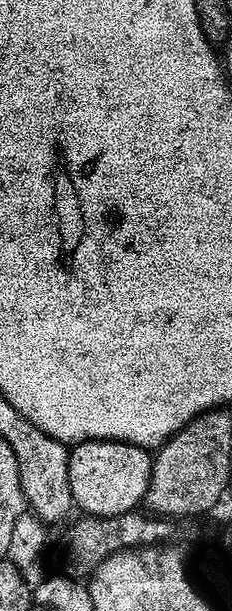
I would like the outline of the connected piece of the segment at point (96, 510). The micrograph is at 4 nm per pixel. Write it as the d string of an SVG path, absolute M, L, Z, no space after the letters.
M86 439L70 448L69 489L80 512L101 517L123 515L136 510L146 500L153 455L146 447L117 439Z

